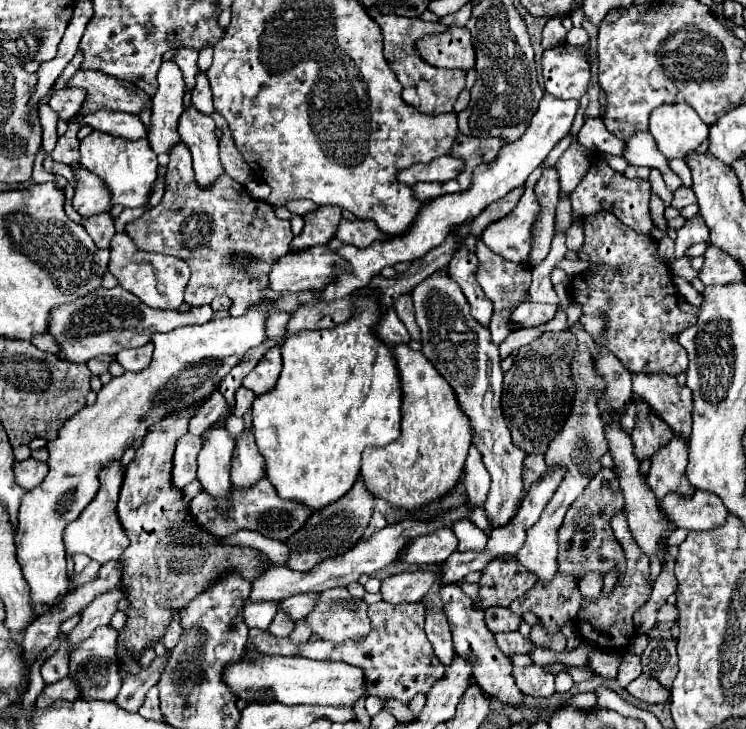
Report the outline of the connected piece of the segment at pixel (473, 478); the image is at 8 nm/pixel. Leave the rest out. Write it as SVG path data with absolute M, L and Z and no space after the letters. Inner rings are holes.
M470 446L470 454L466 460L466 468L464 468L464 484L468 490L468 498L472 502L472 522L484 530L488 536L492 530L488 530L488 518L484 514L484 502L486 502L486 494L490 490L490 474L482 464L482 456L480 452Z

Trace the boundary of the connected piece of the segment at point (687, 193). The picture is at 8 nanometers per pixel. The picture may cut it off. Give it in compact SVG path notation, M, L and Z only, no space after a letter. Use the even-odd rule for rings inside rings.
M682 186L682 188L678 188L678 190L674 192L672 206L680 210L680 208L684 208L684 206L688 206L688 204L696 204L696 194L694 194L690 188Z

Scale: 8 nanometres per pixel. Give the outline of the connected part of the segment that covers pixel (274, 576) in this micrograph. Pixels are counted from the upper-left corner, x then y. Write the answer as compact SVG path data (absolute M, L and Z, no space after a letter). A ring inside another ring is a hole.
M462 504L454 510L448 510L448 512L442 512L438 518L434 518L432 522L418 522L418 520L404 520L400 524L392 524L392 526L386 526L384 530L376 532L370 540L360 540L352 550L348 550L346 554L342 556L336 556L336 558L328 558L324 562L320 562L318 566L314 566L312 570L308 572L294 572L294 570L288 570L286 566L270 566L262 576L258 576L254 582L252 582L252 590L246 598L246 604L250 602L266 602L266 600L274 600L274 602L282 602L284 598L290 598L294 594L302 594L302 592L322 592L322 590L328 590L328 588L338 588L338 586L346 586L350 582L356 582L362 574L374 574L378 572L380 568L388 566L390 562L396 560L400 548L406 546L408 538L416 538L420 534L430 534L442 526L452 526L452 522L460 520L460 518L468 518L468 504Z

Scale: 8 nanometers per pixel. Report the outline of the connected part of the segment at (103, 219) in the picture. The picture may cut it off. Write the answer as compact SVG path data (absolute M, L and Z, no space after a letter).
M102 214L102 216L92 216L92 218L84 218L84 228L90 234L90 238L94 240L96 248L108 248L110 240L114 236L114 224L110 222L110 214Z

